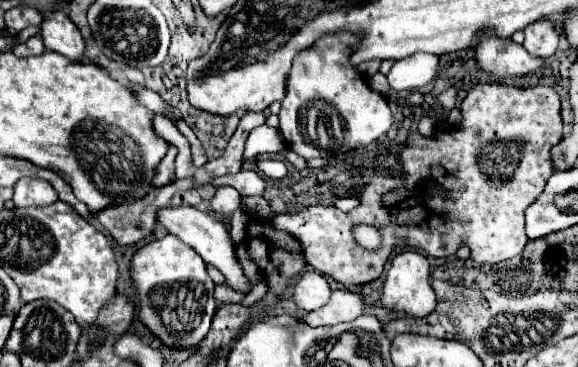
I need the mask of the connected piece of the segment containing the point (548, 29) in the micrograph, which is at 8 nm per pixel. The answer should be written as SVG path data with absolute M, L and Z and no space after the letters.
M542 19L538 23L530 23L524 33L526 39L522 43L522 47L534 55L534 57L552 57L556 47L558 47L558 27L554 27L556 23L552 19Z

